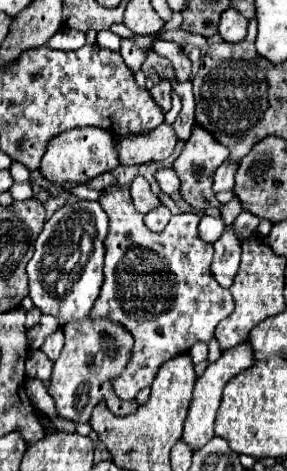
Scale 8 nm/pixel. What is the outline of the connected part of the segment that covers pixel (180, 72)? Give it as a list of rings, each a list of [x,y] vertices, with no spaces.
[[[157,44],[157,52],[159,54],[167,54],[169,62],[173,64],[175,72],[177,72],[177,82],[189,82],[191,80],[191,60],[183,54],[183,50],[175,44]]]

